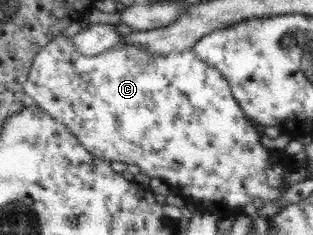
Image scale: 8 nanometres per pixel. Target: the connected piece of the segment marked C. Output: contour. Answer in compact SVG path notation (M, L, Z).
M59 34L33 60L33 65L24 86L24 93L32 97L35 105L41 107L47 115L61 122L66 127L66 130L73 134L74 138L78 139L82 147L90 151L94 157L109 163L120 161L120 163L126 163L127 165L137 165L144 175L166 181L167 185L177 194L190 197L190 201L195 200L195 205L202 205L204 209L208 209L208 213L212 213L218 218L222 217L224 219L224 217L230 215L235 217L242 215L246 203L252 203L254 199L260 199L263 203L276 203L284 195L284 191L288 187L284 182L284 173L295 169L293 156L285 154L281 150L271 150L262 146L260 142L263 136L261 128L245 116L240 104L230 92L228 80L222 76L220 70L199 59L192 48L186 49L181 53L170 53L164 56L153 55L136 45L124 45L122 43L122 45L116 45L114 48L108 49L99 55L84 56L74 48L72 37L64 37Z

